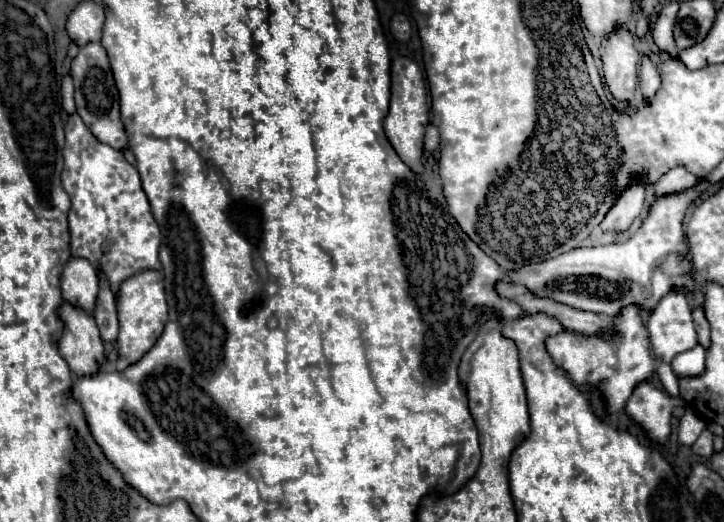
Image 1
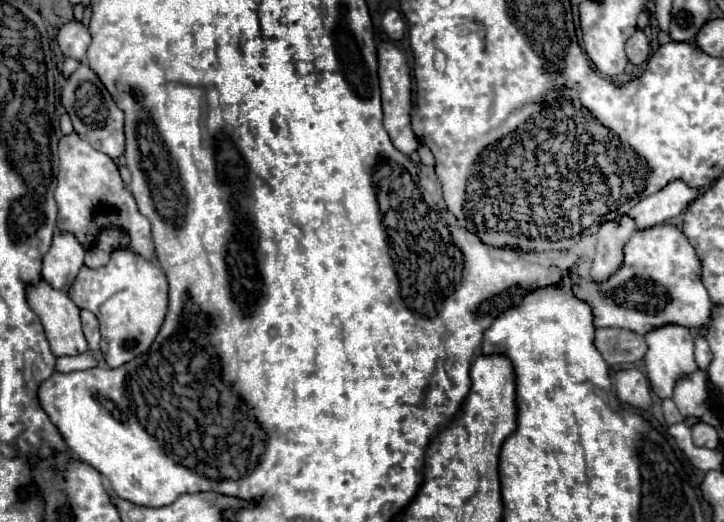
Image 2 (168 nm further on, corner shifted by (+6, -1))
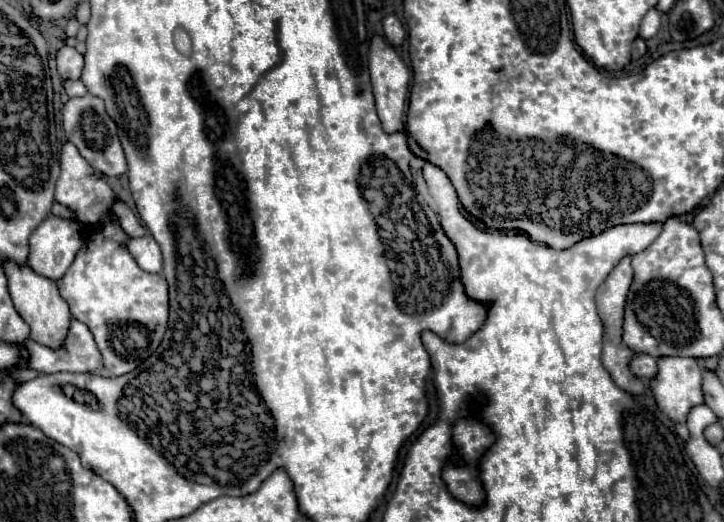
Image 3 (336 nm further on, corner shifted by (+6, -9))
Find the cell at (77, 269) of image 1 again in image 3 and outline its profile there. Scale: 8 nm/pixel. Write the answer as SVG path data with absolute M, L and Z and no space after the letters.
M48 217L30 235L28 267L50 281L58 281L70 269L80 245L80 223Z

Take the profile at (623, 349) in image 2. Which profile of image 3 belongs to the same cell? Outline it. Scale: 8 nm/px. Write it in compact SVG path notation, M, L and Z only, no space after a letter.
M634 353L632 361L630 361L630 369L636 377L654 377L656 373L656 359L654 357L648 357L646 353Z

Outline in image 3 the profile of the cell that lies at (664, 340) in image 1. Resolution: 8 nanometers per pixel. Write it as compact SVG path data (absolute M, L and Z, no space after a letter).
M658 357L658 373L650 379L650 389L656 399L658 409L668 415L672 421L684 423L688 411L694 405L704 403L702 397L702 371L698 367L698 361L694 357Z

